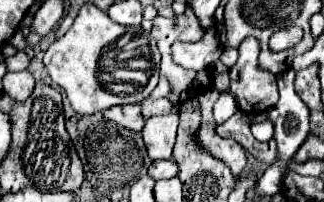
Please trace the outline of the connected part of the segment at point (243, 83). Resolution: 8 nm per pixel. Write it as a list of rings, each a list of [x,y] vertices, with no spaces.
[[[249,37],[239,47],[239,59],[229,69],[231,77],[231,93],[237,97],[239,107],[245,109],[245,103],[253,111],[267,111],[271,109],[277,99],[277,83],[275,75],[269,71],[261,71],[257,65],[259,57],[259,41]]]

